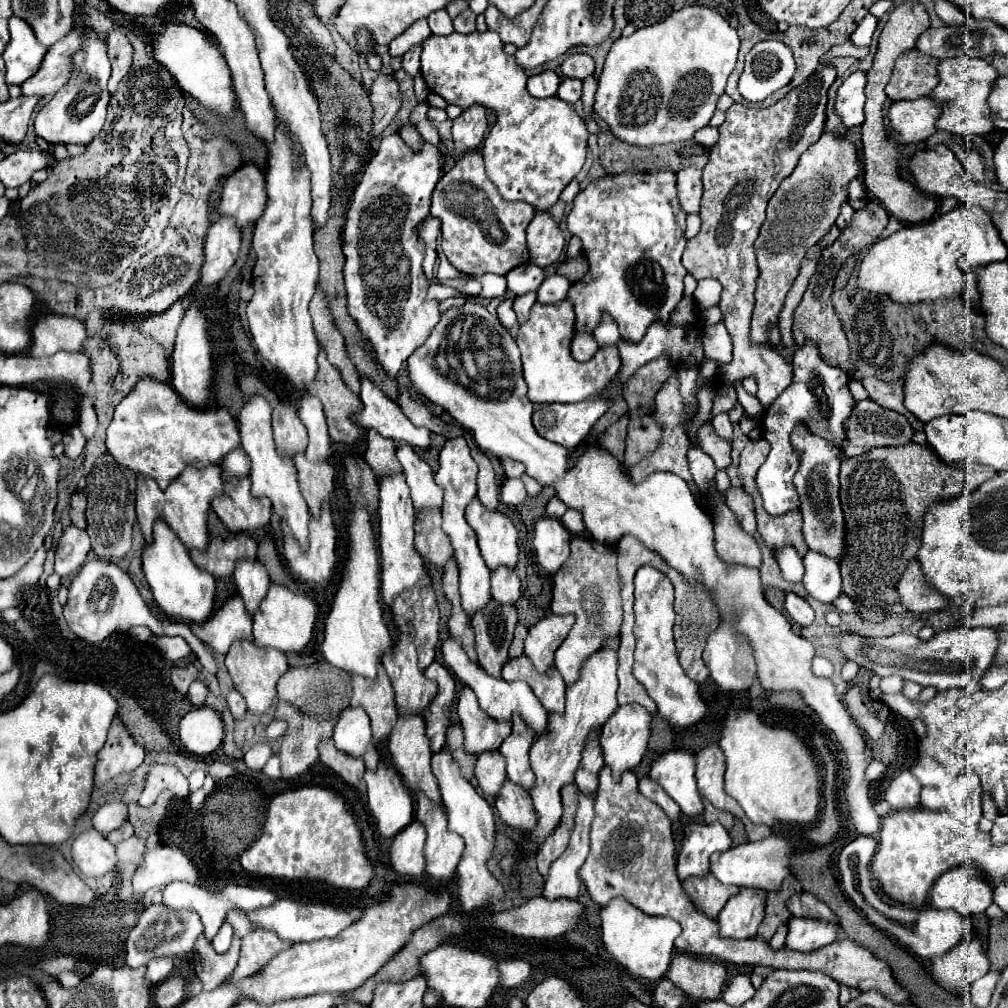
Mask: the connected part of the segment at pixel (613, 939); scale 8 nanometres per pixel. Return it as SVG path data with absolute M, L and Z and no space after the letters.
M612 899L600 909L602 917L602 941L608 953L622 963L636 979L652 983L658 981L670 967L674 939L680 935L682 927L670 917L650 917L622 899Z

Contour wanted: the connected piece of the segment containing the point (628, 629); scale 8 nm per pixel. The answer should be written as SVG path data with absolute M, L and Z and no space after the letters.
M624 613L622 623L622 645L620 645L620 659L618 659L618 703L640 703L650 713L656 713L656 705L652 699L648 699L646 693L642 693L642 687L638 679L632 675L632 653L634 653L634 637L632 637L632 613Z

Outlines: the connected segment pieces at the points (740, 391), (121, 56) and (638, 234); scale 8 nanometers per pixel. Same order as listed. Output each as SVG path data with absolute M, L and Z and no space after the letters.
M737 380L734 383L734 386L738 396L738 403L744 408L745 414L751 418L762 414L763 410L760 401L757 397L754 397L745 391L742 385L742 380Z
M116 29L106 35L106 43L108 43L108 59L112 63L112 77L108 81L108 89L110 93L116 93L118 83L132 67L132 45L128 37Z
M656 169L656 171L652 171L652 173L640 173L640 171L606 173L606 175L602 175L600 179L592 181L586 189L582 189L582 191L578 193L578 197L574 199L572 211L568 213L568 219L566 219L566 221L568 221L568 231L570 231L572 235L576 235L576 237L582 239L582 243L584 243L584 255L586 255L588 265L590 265L586 277L584 277L582 281L574 283L572 289L568 291L568 299L574 301L574 311L576 311L576 333L580 333L580 331L584 331L584 329L592 331L592 329L600 323L602 311L608 311L608 313L614 317L614 321L618 323L618 329L620 329L622 339L632 341L632 343L640 343L642 337L646 335L646 329L648 329L654 321L668 321L668 319L670 319L672 311L676 309L678 301L682 299L682 293L684 293L684 283L682 283L682 279L684 279L684 275L686 275L686 269L684 269L684 265L680 263L682 251L684 251L684 247L686 247L686 237L684 237L686 213L684 213L684 209L682 209L680 203L678 203L678 197L676 197L676 175L674 175L670 169Z

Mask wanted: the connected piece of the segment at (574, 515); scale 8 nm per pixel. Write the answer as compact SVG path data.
M568 509L562 517L564 521L564 527L570 531L570 533L584 533L584 521L582 521L582 515L576 511L576 509Z

